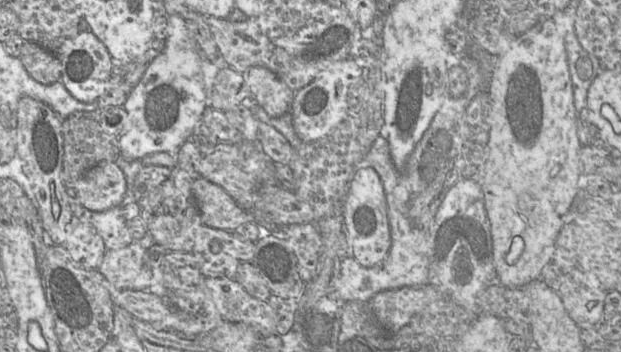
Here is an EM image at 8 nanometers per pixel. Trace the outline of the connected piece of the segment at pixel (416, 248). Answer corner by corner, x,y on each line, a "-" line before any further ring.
467,54
456,56
460,57
459,59
459,65
463,67
467,73
468,77
468,85
465,93
459,97
459,98
453,98
450,96
447,96
445,100
443,101
442,105
440,106
439,110
433,117
428,129
424,132
422,138
419,140
419,142
416,144
414,150
412,151
411,155
409,156
407,163
403,170
398,170
390,155
390,148
388,141
383,138
382,136
378,135
375,139
374,143
372,144
369,152
367,153
363,164
361,166
371,166
375,169
375,171
378,173
383,187
385,191
386,196
386,202
387,202
387,208
388,208
388,219
389,219
389,225
390,225
390,237
391,237
391,246
389,249
389,252
385,259
378,265
367,268
361,266
353,257
347,257
347,258
341,258
340,263
340,278
339,278
339,287
336,291
337,299
340,300
341,303
347,302
347,301
361,301
361,302
369,302
369,300
378,292
389,290
389,289
396,289
404,286
419,286
424,284
429,284
429,264
430,264
430,250
431,250
431,225
434,220
434,217
436,215
436,212
438,210
439,205
441,204
443,198
445,197
447,191
457,182
461,179
461,159
459,159
459,156
463,152
463,127
464,127
464,118
466,114
466,109
471,102
471,100
483,90
483,74
481,72
481,69
479,67
478,62
469,57

